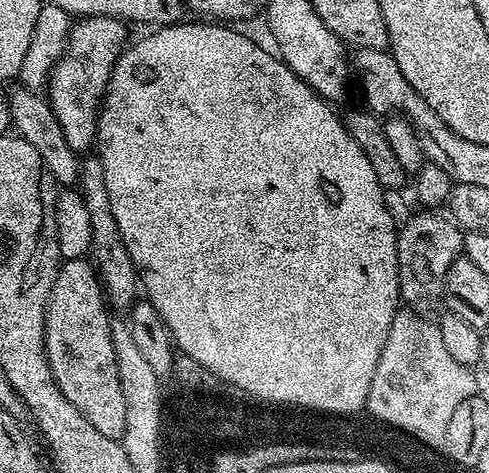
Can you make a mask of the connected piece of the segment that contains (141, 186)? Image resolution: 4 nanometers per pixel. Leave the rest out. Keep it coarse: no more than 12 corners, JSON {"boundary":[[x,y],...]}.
{"boundary":[[236,26],[126,46],[111,213],[186,360],[368,401],[386,192]]}

